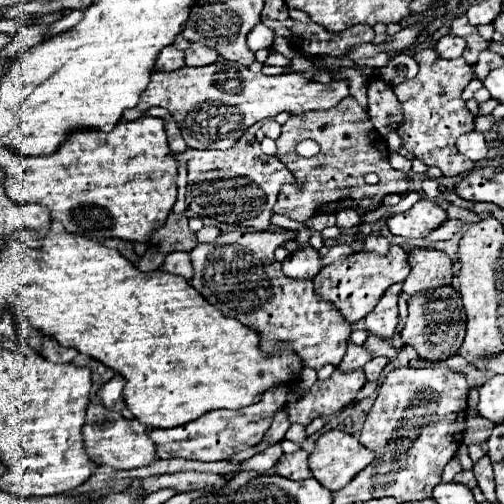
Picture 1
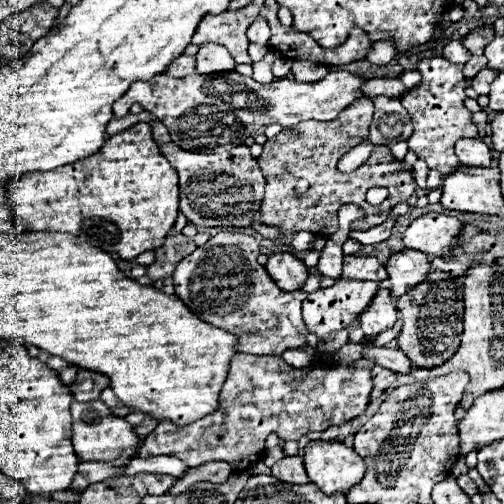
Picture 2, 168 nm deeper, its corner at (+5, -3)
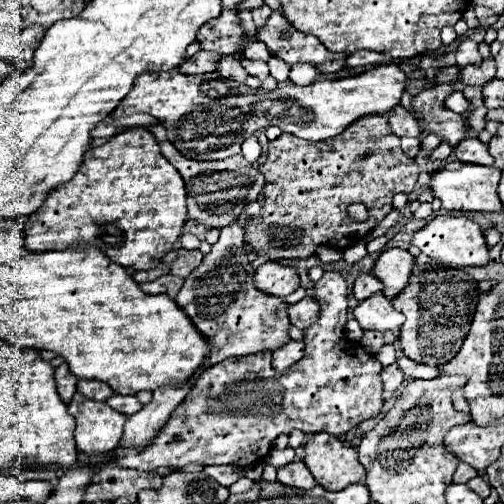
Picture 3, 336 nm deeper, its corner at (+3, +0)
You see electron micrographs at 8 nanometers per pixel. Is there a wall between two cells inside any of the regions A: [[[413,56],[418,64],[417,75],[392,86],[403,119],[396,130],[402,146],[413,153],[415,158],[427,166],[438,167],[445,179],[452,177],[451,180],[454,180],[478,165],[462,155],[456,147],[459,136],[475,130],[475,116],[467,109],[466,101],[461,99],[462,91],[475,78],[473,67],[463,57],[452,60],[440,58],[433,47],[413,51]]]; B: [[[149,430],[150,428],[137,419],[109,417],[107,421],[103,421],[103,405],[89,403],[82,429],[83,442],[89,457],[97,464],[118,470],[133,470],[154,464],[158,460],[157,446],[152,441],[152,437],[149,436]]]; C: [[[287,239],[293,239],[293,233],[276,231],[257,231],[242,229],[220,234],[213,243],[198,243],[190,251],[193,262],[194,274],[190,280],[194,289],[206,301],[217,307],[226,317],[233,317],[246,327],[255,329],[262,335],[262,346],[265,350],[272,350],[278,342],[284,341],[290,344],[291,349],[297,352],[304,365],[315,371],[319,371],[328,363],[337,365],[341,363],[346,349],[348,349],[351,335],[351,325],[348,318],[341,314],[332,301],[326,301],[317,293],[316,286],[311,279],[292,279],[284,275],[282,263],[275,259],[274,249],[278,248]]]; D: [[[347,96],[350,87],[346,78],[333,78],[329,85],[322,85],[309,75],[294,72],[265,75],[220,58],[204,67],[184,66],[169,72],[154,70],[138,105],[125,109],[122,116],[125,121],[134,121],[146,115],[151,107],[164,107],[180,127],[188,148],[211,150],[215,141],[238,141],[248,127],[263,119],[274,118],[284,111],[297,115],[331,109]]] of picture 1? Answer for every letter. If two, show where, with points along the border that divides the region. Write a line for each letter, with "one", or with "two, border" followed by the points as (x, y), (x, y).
A: one
B: one
C: one
D: one

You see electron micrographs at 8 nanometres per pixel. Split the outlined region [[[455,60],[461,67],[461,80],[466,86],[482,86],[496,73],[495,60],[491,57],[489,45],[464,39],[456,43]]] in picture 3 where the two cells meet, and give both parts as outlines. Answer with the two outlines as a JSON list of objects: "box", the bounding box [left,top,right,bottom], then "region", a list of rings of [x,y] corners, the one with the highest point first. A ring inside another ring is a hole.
[{"box":[455,38,483,68],"region":[[[468,38],[456,43],[455,46],[458,48],[455,51],[455,60],[459,67],[463,68],[470,64],[481,64],[483,58],[482,54],[479,53],[477,42]]]},{"box":[461,41,496,86],"region":[[[482,41],[478,43],[479,53],[482,54],[481,64],[470,64],[461,68],[461,80],[466,86],[482,86],[493,78],[496,73],[495,60],[491,57],[489,45]]]}]

